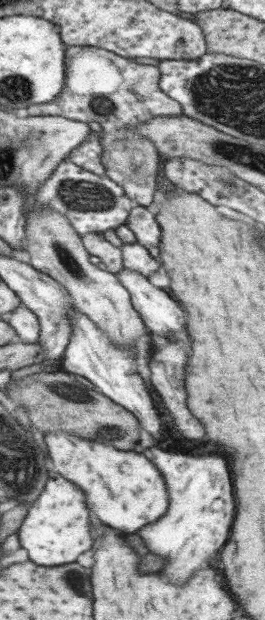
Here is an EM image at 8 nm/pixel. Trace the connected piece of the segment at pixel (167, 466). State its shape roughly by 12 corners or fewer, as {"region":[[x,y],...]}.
{"region":[[142,453],[170,493],[136,534],[181,585],[229,537],[235,501],[219,455]]}

